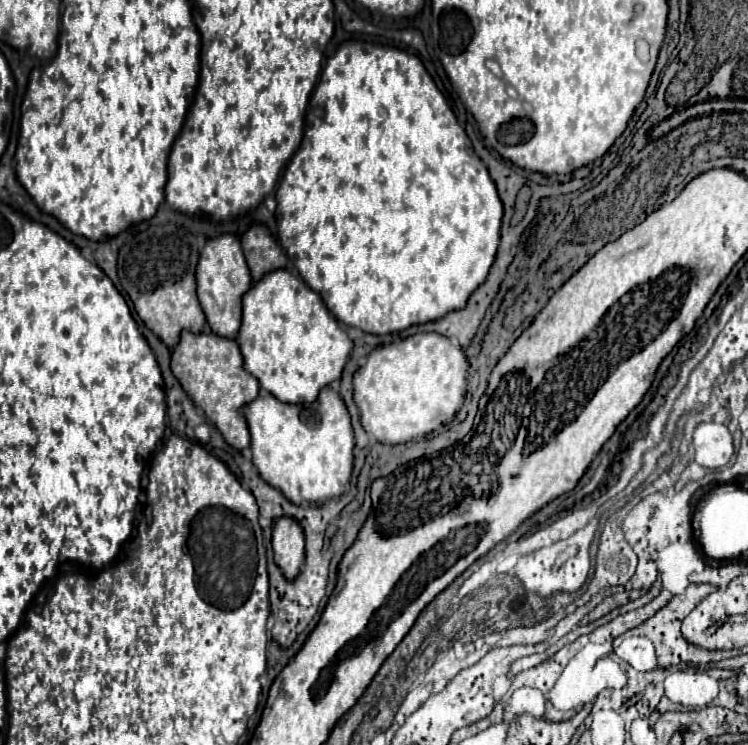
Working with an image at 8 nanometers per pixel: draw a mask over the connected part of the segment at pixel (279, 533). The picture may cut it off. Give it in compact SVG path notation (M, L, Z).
M278 517L272 527L274 559L286 579L294 579L304 557L304 531L294 517Z

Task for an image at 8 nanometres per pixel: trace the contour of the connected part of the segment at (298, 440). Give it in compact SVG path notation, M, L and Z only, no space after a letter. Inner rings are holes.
M324 387L314 403L282 403L270 393L260 393L254 401L242 407L242 413L250 429L250 449L252 461L264 481L270 481L276 489L282 489L290 501L296 505L308 505L310 501L322 501L322 497L338 497L344 493L354 463L354 433L350 425L350 415L344 401L332 387Z

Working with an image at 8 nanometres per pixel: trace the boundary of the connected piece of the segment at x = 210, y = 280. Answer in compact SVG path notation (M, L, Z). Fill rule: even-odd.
M226 233L206 239L206 245L200 251L200 259L196 265L196 285L198 299L212 333L222 337L236 337L238 325L242 321L242 293L246 293L246 289L250 289L252 285L252 277L238 237Z

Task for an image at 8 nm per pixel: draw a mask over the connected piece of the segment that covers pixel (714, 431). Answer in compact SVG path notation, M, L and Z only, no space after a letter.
M700 423L692 435L694 445L694 461L708 469L724 467L732 453L732 435L726 425L720 423Z

